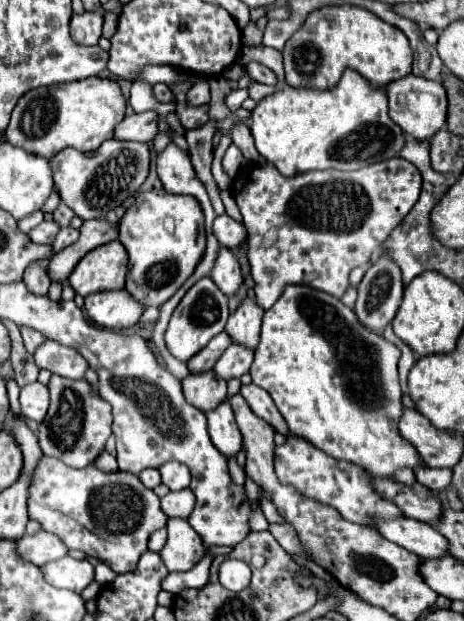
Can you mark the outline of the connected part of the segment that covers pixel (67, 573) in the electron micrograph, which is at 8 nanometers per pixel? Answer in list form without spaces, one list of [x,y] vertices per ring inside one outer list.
[[[65,556],[43,566],[45,580],[57,588],[67,588],[81,594],[95,578],[95,568],[89,560],[75,560]]]

